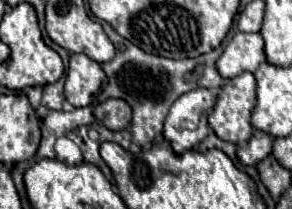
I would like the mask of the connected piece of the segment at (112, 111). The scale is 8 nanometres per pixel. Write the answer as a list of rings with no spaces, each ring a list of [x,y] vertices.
[[[106,100],[94,108],[94,116],[108,130],[124,130],[130,124],[130,106],[124,100]]]

